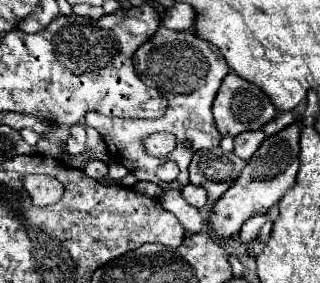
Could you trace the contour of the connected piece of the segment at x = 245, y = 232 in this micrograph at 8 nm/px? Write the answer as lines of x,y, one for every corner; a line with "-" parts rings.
267,214
249,218
249,222
245,222
245,228
241,228
241,232
239,232
241,242
243,242
243,244
249,244
249,242
257,240
257,238
259,238
259,230
261,230
261,226
267,222
267,218
269,218

